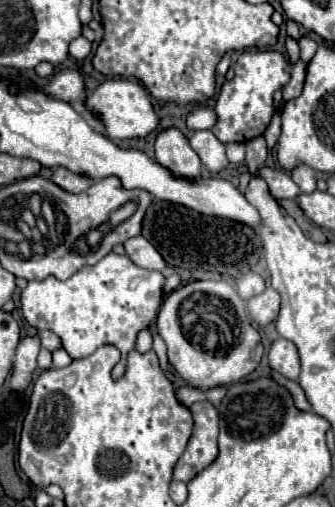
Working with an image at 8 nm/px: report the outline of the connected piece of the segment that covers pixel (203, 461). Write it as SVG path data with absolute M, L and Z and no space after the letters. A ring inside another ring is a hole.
M194 402L190 406L194 416L194 432L186 452L174 466L174 480L190 482L198 472L210 466L218 456L218 412L210 402Z

